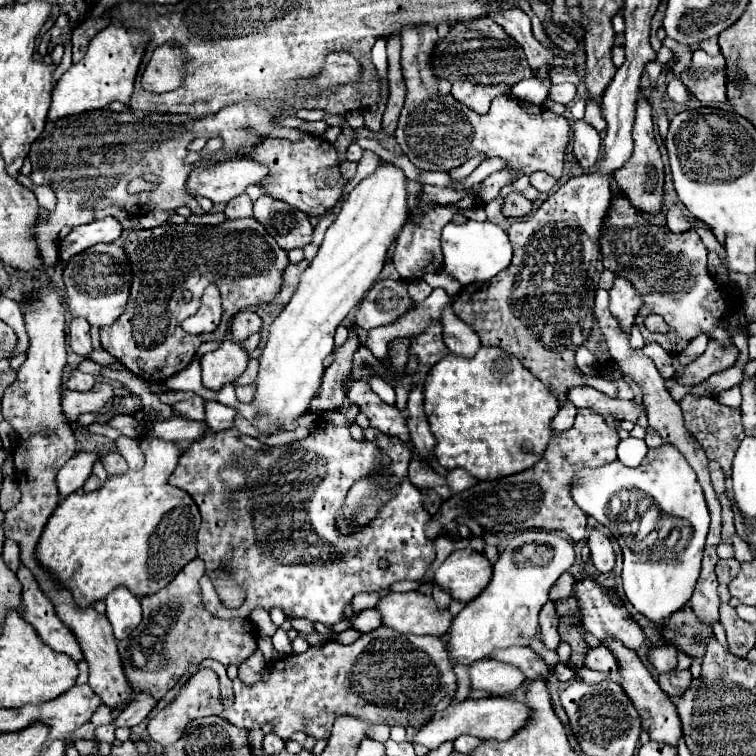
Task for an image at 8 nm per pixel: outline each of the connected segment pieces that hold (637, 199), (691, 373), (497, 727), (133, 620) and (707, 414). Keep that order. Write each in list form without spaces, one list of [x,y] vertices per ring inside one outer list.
[[[638,99],[636,103],[636,119],[634,119],[634,129],[632,129],[632,139],[634,139],[634,153],[632,157],[624,163],[624,167],[616,169],[614,181],[622,189],[622,193],[634,203],[636,209],[646,211],[646,213],[660,213],[664,205],[664,163],[658,151],[658,145],[654,141],[654,127],[652,127],[652,109],[646,99]]]
[[[710,339],[706,351],[698,359],[694,359],[690,365],[686,365],[676,381],[682,385],[698,385],[704,379],[708,379],[712,373],[732,367],[736,359],[738,359],[738,349],[734,345],[722,347],[714,339]]]
[[[488,697],[488,699],[466,699],[462,703],[454,703],[448,709],[436,713],[432,717],[432,721],[418,729],[418,733],[414,735],[414,743],[422,743],[428,749],[434,749],[438,745],[442,745],[444,741],[454,741],[460,735],[468,733],[474,735],[478,739],[496,739],[496,741],[508,741],[514,733],[518,733],[522,727],[526,727],[526,723],[530,721],[530,709],[528,705],[508,699],[508,697]]]
[[[118,587],[106,597],[106,617],[114,627],[114,637],[126,639],[142,621],[140,599],[134,597],[128,589]]]
[[[702,397],[702,399],[692,399],[690,403],[680,403],[682,411],[684,411],[684,423],[686,429],[698,439],[698,443],[704,447],[706,455],[710,461],[720,463],[720,467],[724,469],[726,475],[730,475],[730,463],[734,459],[734,453],[740,445],[740,441],[746,437],[744,429],[742,429],[742,419],[740,419],[740,409],[732,409],[732,407],[724,407],[720,403],[716,403],[712,397]]]

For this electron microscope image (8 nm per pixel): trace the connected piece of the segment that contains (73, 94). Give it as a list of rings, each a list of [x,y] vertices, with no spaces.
[[[118,21],[104,27],[90,41],[90,47],[84,59],[78,63],[72,63],[72,67],[56,83],[52,91],[52,107],[48,113],[48,121],[56,121],[60,117],[76,115],[82,111],[102,109],[114,101],[128,105],[132,89],[134,89],[134,79],[136,79],[136,73],[138,73],[138,67],[148,43],[150,43],[148,33],[126,29]]]

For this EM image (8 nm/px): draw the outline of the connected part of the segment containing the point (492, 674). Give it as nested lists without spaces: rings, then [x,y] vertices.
[[[480,661],[470,669],[472,689],[486,689],[492,695],[512,695],[526,683],[524,673],[516,665],[502,661]]]

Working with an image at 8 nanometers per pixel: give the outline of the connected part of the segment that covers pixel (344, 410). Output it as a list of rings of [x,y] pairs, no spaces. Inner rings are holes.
[[[344,401],[340,407],[336,407],[336,411],[338,413],[342,413],[346,419],[348,419],[348,423],[354,423],[354,417],[360,413],[360,409],[358,409],[358,405],[356,403],[352,403],[352,401]]]

